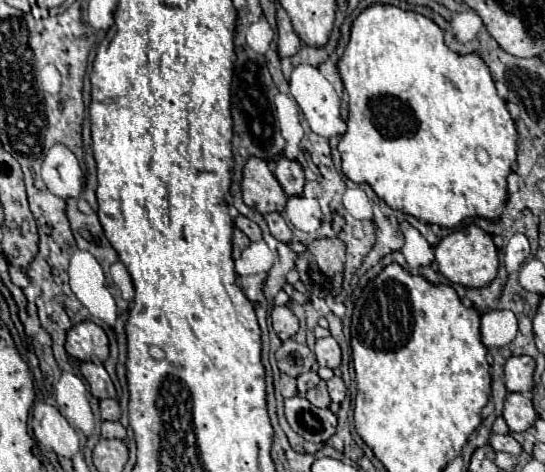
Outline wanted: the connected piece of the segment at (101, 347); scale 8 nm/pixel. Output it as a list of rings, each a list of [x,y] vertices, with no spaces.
[[[82,321],[68,331],[66,351],[80,361],[104,363],[108,359],[108,337],[104,329],[92,321]]]

